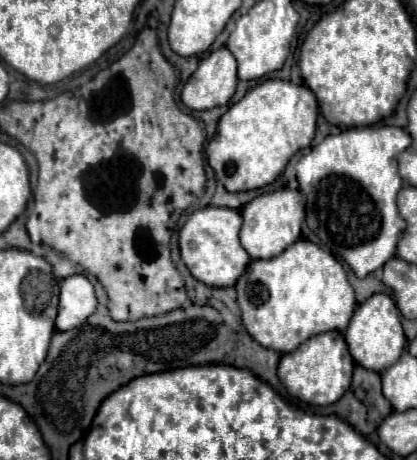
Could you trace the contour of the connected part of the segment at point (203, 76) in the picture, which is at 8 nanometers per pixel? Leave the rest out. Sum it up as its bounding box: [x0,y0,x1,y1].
[181,48,237,110]

